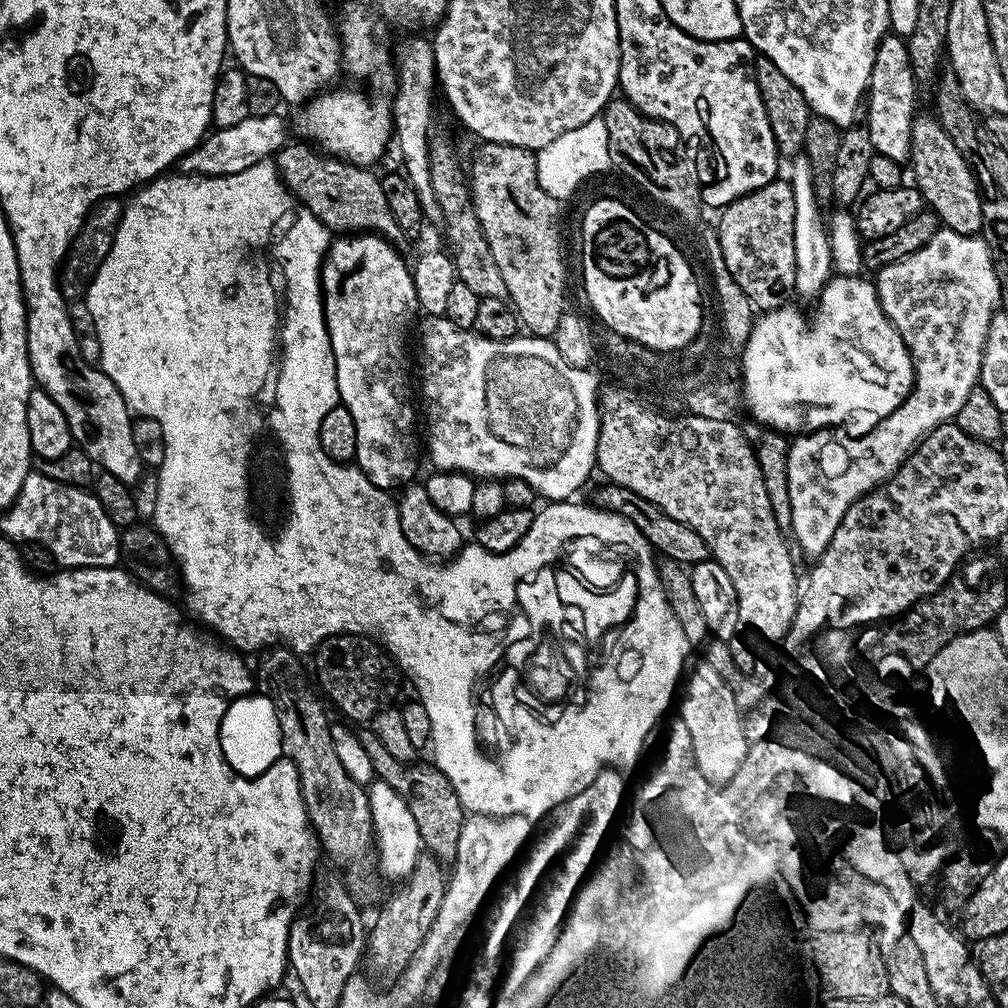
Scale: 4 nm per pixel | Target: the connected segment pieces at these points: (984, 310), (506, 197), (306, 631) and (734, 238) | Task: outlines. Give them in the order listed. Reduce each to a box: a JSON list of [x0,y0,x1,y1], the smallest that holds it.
[[786,227,1002,558],[470,142,568,338],[86,159,398,650],[719,179,796,313]]

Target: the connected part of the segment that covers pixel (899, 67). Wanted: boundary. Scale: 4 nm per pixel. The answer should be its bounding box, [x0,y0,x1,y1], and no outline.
[866,34,918,166]

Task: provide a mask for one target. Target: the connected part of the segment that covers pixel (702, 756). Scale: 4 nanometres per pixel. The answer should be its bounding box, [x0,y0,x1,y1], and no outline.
[678,662,749,782]

